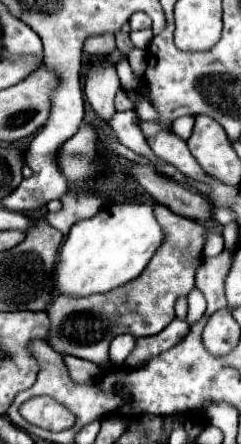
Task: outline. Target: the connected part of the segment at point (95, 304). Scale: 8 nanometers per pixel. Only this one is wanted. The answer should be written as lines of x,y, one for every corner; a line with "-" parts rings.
156,205
156,219
160,221
166,243
154,253
154,259
150,261
150,267
138,275
138,279
106,293
98,295
88,295
88,297
70,297
70,295
58,295
54,303
48,309
50,315
50,347
62,355
74,355
80,359
88,359
96,365
102,365
108,359
108,347
110,341
122,333
132,333
134,337
150,337
160,333
172,319
174,319
174,305
178,297
186,297
196,285
194,285
194,275
196,269
202,265
202,247
206,241
206,229
186,217
180,217
172,213
170,209

